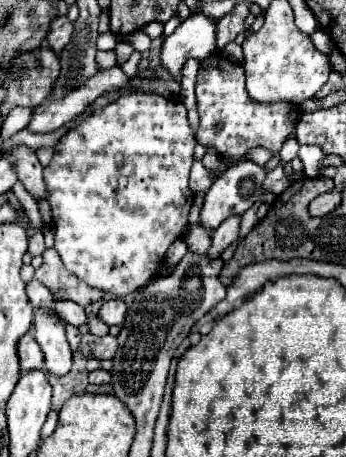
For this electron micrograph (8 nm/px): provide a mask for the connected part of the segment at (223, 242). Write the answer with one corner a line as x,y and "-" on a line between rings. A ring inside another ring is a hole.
240,216
236,218
228,218
224,224
220,224
220,228
212,234
212,244
206,252
208,260
216,260
222,256
222,252
238,238
238,230
240,230

